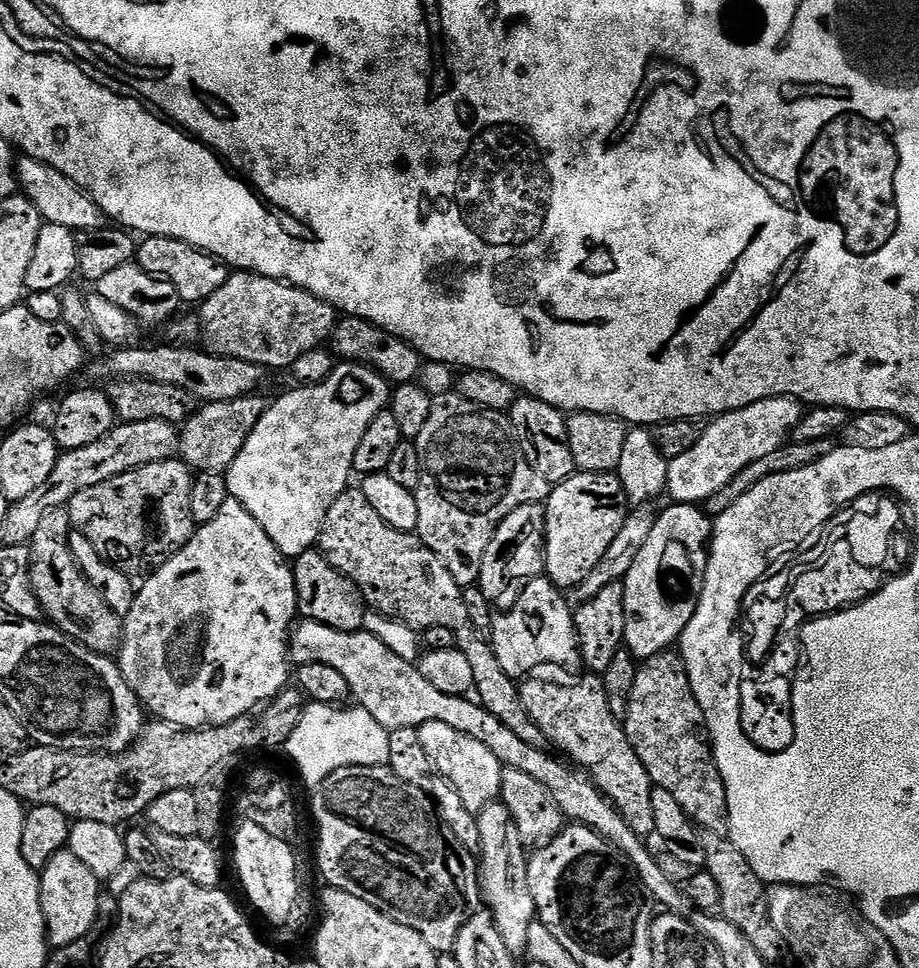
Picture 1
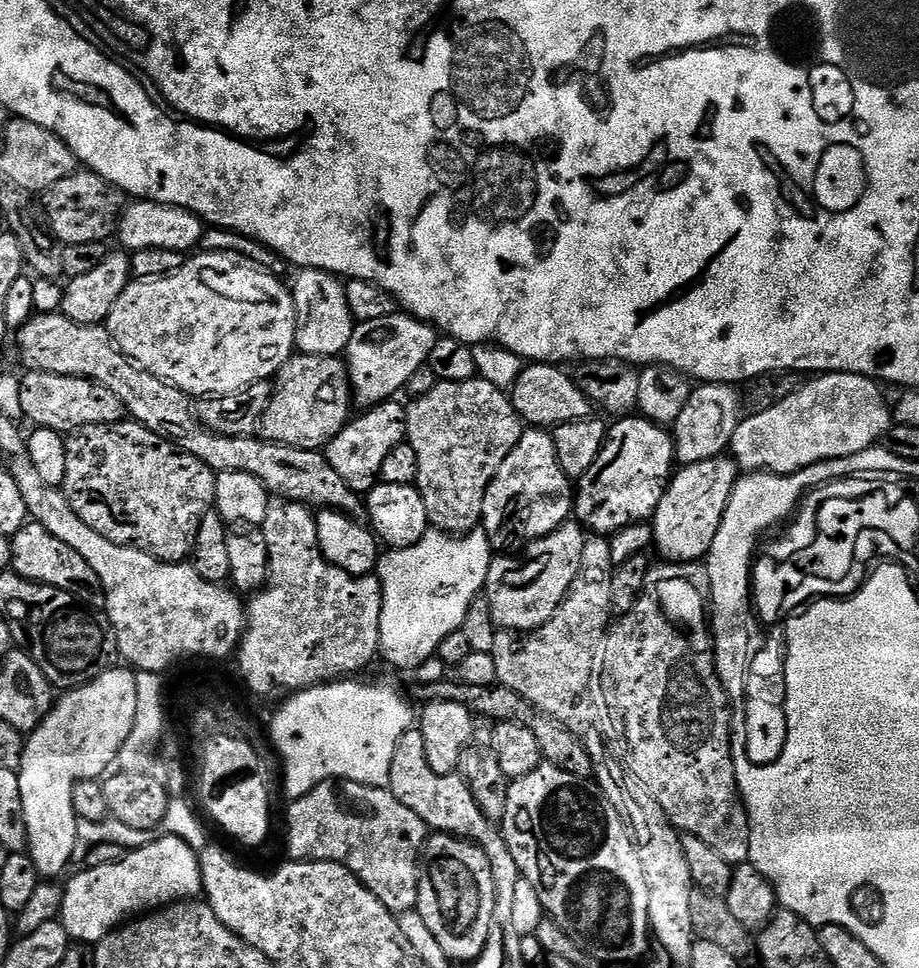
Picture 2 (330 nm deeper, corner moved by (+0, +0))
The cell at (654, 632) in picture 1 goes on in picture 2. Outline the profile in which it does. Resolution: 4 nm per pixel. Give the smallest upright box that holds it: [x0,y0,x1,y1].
[650,454,737,564]

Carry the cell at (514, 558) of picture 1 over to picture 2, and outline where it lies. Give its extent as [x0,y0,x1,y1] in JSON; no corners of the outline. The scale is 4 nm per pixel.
[482,430,574,550]

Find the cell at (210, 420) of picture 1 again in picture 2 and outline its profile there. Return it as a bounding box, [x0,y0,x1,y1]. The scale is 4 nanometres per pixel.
[262,354,354,450]

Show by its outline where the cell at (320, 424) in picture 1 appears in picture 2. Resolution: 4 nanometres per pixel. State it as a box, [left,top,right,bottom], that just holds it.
[346,314,437,406]

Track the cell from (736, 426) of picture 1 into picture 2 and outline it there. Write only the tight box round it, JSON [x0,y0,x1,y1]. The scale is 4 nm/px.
[730,372,894,476]

